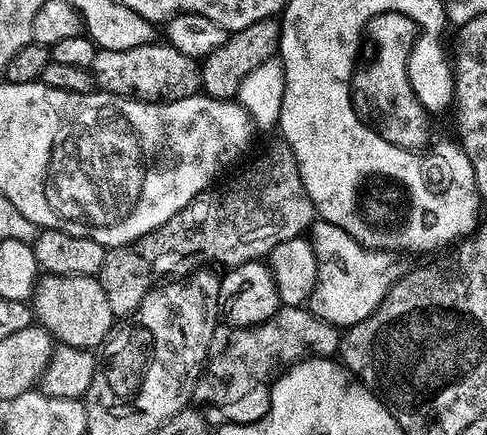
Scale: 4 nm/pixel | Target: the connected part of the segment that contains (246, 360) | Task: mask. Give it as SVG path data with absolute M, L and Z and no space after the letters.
M280 307L264 324L238 328L223 322L215 329L207 362L195 383L194 403L239 404L250 392L266 389L280 374L313 356L331 358L340 351L341 332L336 325L317 318L306 307Z

